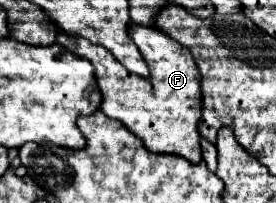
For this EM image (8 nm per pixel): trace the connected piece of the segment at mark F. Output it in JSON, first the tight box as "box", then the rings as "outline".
{"box":[57,24,201,164],"outline":[[[133,24],[129,30],[133,42],[143,54],[151,78],[141,78],[119,66],[119,62],[111,56],[109,50],[101,46],[93,46],[85,38],[73,38],[67,34],[59,34],[57,42],[65,46],[69,52],[87,58],[95,66],[97,84],[103,94],[101,112],[109,118],[121,120],[137,138],[145,142],[145,148],[151,152],[167,152],[187,158],[191,164],[201,162],[201,136],[197,124],[201,120],[201,74],[193,60],[193,54],[169,38],[167,34]]]}

